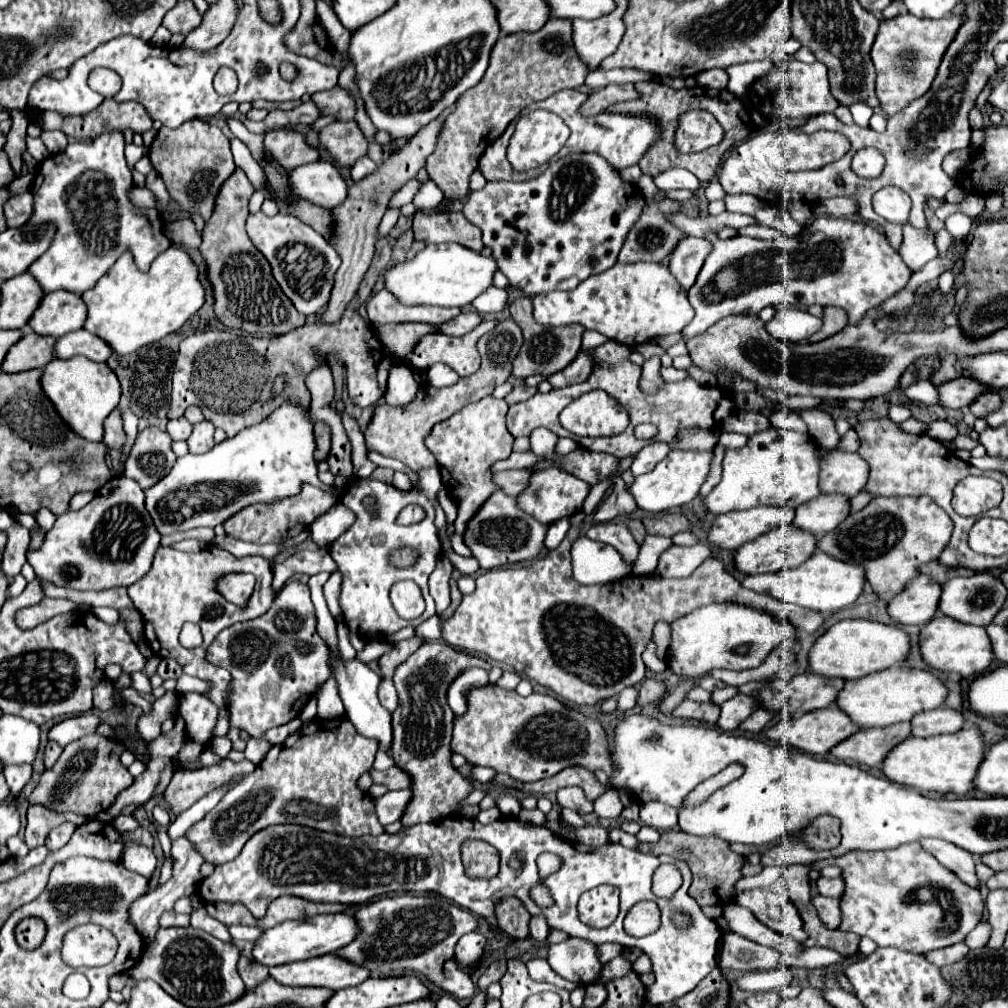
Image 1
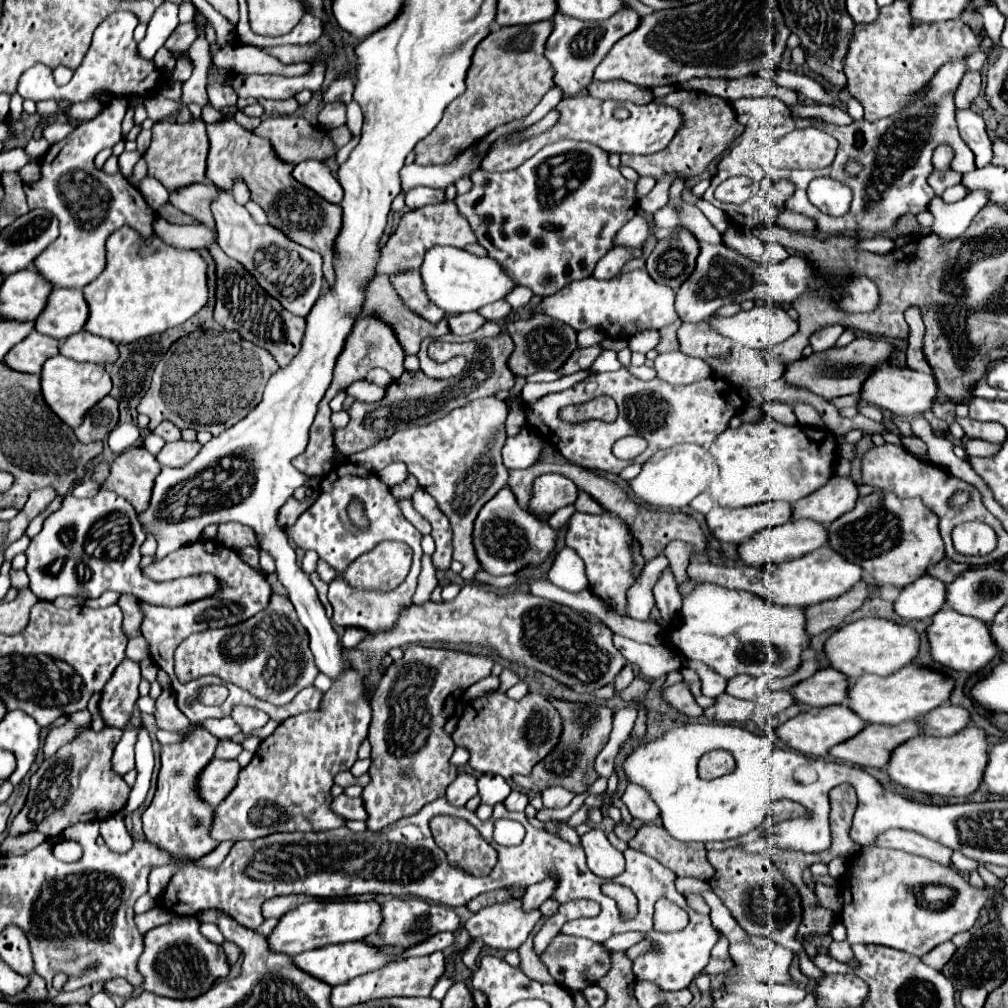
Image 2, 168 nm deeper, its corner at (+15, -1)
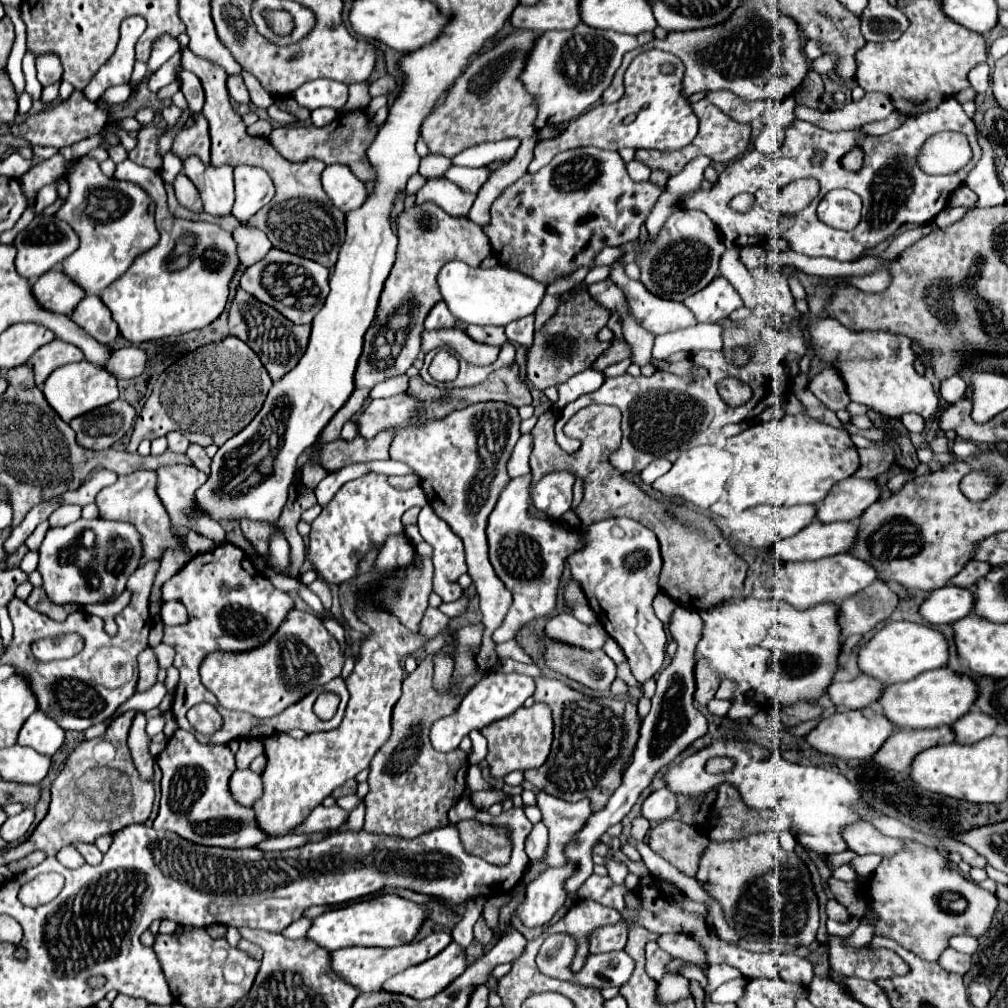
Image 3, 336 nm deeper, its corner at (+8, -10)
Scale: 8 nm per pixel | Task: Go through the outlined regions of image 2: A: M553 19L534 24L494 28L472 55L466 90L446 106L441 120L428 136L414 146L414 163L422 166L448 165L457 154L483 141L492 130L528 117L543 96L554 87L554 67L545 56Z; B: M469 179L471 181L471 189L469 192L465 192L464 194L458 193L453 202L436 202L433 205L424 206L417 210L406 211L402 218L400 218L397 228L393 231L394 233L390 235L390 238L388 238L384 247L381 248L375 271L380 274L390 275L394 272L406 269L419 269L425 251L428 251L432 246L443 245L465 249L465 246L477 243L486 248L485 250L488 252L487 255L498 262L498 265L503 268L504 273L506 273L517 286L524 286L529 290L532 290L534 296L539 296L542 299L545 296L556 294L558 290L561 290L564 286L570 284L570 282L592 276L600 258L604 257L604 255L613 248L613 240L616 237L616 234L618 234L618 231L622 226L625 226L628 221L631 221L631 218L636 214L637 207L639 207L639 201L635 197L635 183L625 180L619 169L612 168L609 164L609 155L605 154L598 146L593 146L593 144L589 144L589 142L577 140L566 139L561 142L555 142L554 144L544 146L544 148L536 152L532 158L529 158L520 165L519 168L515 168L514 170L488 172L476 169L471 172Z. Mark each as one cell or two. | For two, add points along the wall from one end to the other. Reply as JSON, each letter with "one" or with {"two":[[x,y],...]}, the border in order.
{"A":"one","B":{"two":[[453,201],[457,211],[471,228],[471,232],[477,242]]}}

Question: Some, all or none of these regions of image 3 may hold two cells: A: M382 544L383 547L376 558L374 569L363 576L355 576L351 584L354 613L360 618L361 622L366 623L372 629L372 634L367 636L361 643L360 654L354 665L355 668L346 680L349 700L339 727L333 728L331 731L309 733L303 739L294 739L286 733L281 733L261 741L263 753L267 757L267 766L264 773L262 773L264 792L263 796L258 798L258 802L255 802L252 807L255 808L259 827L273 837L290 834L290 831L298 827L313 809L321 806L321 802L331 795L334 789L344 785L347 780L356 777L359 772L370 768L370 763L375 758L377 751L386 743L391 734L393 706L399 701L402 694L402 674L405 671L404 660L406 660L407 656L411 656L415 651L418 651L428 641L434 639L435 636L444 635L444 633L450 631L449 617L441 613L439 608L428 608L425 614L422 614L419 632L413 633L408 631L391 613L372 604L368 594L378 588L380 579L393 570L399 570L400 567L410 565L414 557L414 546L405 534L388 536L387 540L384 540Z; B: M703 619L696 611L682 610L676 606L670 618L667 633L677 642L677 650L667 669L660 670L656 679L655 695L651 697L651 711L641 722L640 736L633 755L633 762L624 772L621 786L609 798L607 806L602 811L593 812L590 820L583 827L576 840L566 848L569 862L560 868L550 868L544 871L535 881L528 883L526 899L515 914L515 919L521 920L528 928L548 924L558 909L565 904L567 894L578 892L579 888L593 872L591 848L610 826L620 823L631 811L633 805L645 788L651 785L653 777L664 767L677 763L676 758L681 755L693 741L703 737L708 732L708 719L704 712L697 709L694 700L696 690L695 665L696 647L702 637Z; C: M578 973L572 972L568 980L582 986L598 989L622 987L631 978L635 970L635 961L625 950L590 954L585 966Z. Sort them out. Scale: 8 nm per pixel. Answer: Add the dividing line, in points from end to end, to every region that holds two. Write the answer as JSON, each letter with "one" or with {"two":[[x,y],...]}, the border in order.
{"A":"one","B":{"two":[[569,861],[571,859],[575,860],[577,868],[565,882],[567,893]]},"C":"one"}

